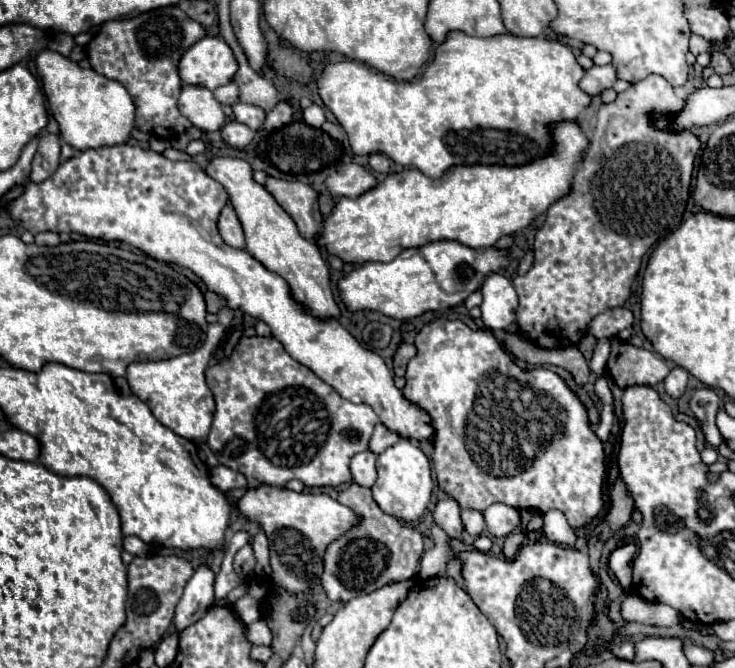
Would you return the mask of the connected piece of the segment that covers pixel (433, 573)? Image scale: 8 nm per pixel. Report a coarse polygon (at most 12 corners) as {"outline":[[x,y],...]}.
{"outline":[[431,525],[435,547],[423,553],[421,579],[441,577],[453,557],[447,533]]}

